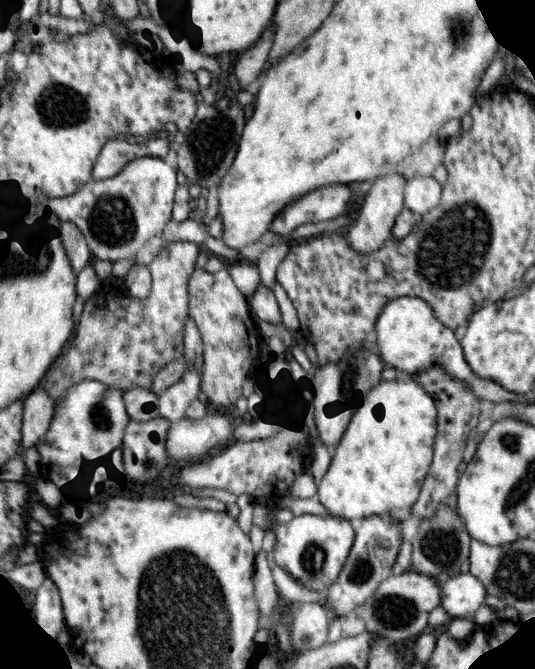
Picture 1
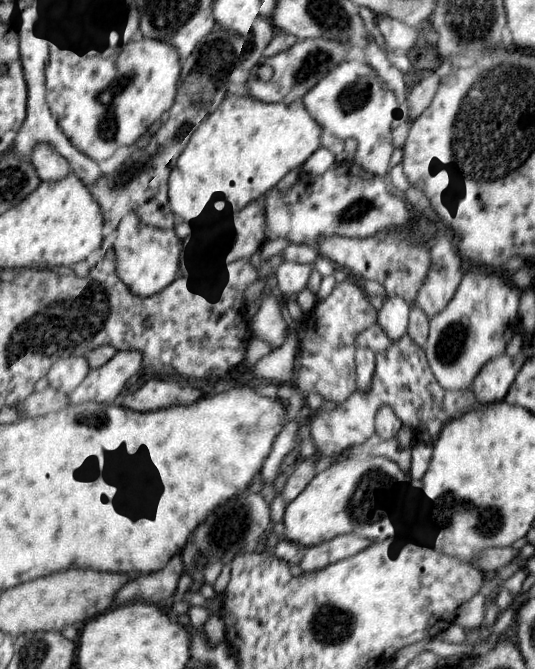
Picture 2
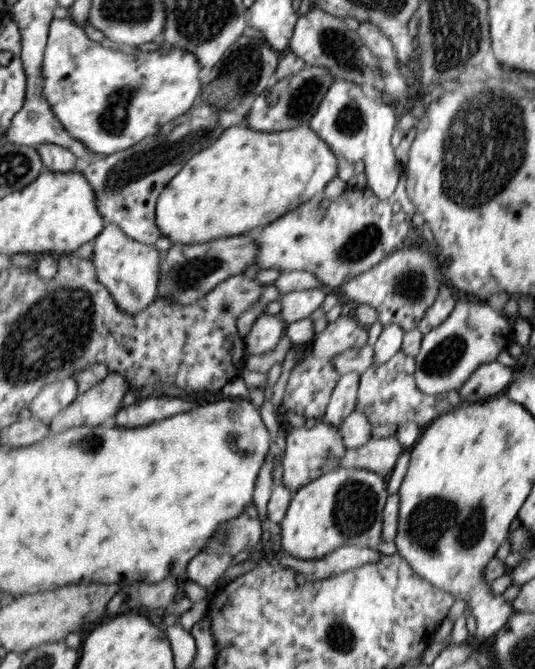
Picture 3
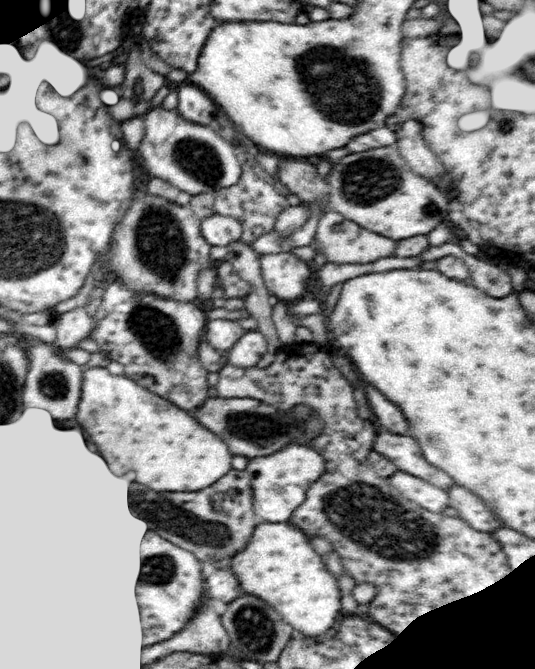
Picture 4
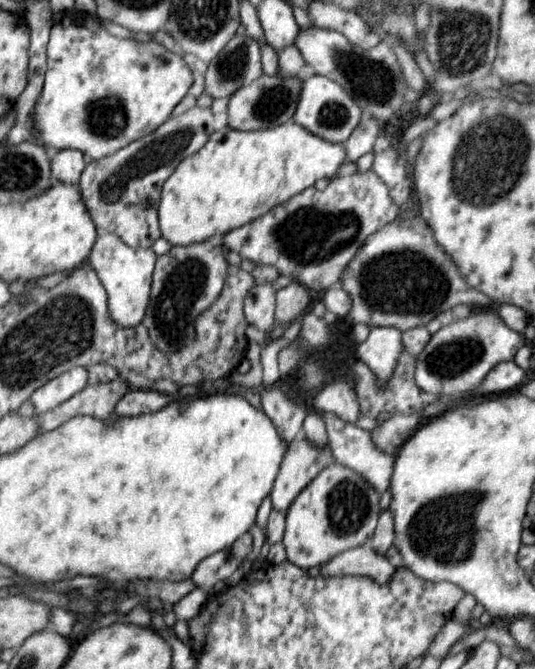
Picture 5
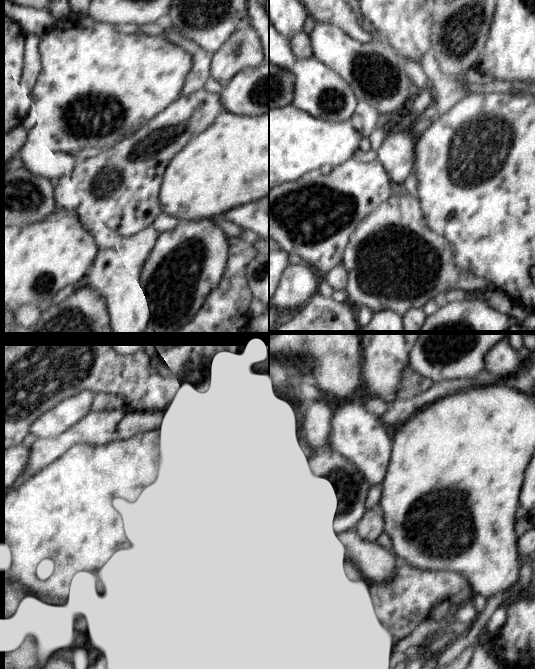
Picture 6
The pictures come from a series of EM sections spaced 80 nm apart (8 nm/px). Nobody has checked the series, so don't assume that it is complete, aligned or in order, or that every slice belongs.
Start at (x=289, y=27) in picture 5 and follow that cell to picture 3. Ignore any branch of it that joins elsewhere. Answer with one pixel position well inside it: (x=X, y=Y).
(x=270, y=11)

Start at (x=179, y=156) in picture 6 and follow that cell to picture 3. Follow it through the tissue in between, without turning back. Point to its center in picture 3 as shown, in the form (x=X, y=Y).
(x=245, y=180)

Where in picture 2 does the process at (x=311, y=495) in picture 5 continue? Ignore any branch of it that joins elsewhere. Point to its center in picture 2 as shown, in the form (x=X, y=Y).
(x=367, y=497)

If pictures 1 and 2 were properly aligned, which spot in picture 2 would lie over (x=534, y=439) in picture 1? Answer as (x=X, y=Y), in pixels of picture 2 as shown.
(x=86, y=119)

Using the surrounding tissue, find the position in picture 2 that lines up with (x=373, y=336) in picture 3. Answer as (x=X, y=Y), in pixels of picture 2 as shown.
(x=378, y=310)

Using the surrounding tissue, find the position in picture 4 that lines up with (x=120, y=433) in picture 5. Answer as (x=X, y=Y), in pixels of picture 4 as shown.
(x=423, y=422)

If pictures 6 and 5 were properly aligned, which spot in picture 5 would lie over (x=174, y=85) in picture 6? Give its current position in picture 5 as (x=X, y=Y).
(x=171, y=98)

